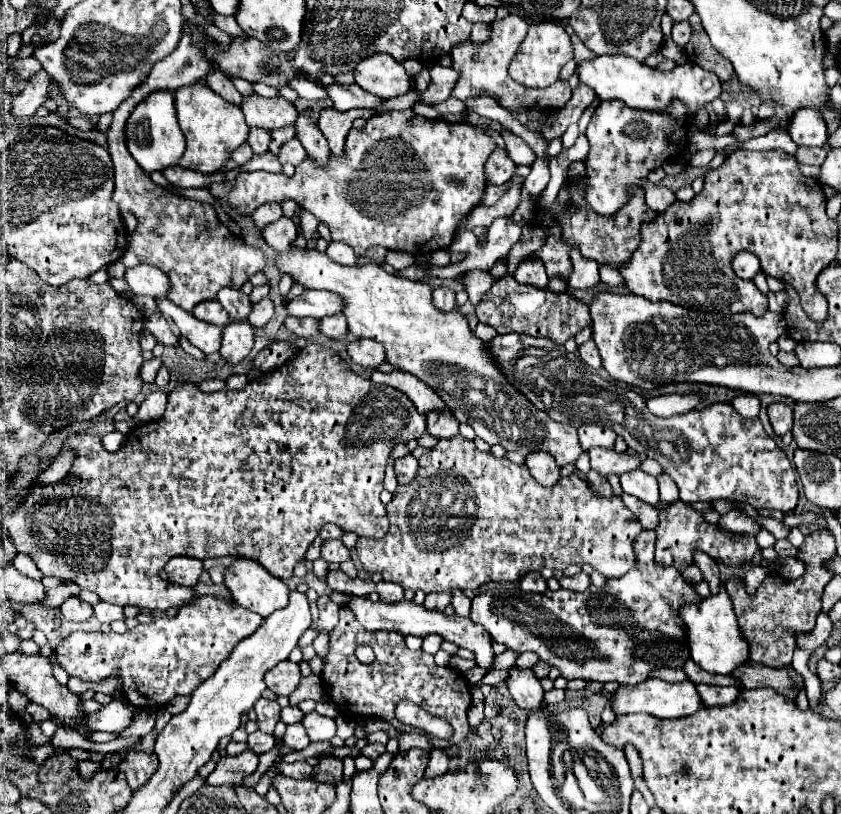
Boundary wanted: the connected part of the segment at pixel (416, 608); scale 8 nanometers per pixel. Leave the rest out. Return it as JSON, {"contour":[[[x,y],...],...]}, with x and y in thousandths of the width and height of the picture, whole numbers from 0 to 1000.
{"contour":[[[416,731],[414,746],[421,751],[426,765],[430,765],[433,773],[440,773],[440,775],[459,773],[459,775],[473,775],[478,780],[497,780],[497,783],[507,783],[511,778],[518,778],[526,785],[542,790],[545,795],[559,797],[566,805],[566,814],[571,819],[583,822],[583,817],[585,817],[587,800],[585,800],[583,780],[578,778],[578,773],[573,773],[571,768],[561,765],[554,758],[545,758],[545,756],[533,758],[528,753],[511,751],[504,743],[495,743],[490,738],[473,738],[473,741],[454,741],[454,738],[449,738],[449,741],[442,741],[438,733],[421,733],[421,731]]]}

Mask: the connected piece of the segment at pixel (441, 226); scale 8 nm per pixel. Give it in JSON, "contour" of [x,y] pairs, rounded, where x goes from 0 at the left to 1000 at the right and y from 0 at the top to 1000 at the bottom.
{"contour":[[[488,134],[461,136],[442,144],[430,161],[419,158],[411,171],[411,188],[407,193],[395,193],[392,208],[373,208],[373,203],[369,203],[369,195],[364,195],[352,205],[350,217],[319,210],[285,213],[278,222],[254,225],[250,235],[254,242],[269,244],[285,262],[300,262],[312,249],[335,249],[338,242],[345,242],[373,262],[376,269],[390,274],[395,296],[414,299],[421,303],[423,316],[430,316],[442,301],[452,301],[464,308],[507,313],[535,303],[549,269],[573,249],[578,232],[576,200],[587,183],[590,173],[564,154],[507,146],[492,141]]]}

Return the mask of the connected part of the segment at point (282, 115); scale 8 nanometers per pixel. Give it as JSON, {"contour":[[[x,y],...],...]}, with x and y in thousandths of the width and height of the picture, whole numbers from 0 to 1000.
{"contour":[[[309,117],[290,119],[288,139],[293,144],[295,156],[312,156],[319,161],[350,154],[354,146],[352,131],[338,119],[331,122],[316,122]]]}

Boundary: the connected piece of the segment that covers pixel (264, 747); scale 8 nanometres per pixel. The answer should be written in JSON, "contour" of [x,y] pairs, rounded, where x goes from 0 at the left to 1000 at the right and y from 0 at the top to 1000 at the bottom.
{"contour":[[[304,898],[304,900],[297,900],[295,903],[295,918],[304,925],[304,928],[312,928],[316,923],[321,923],[326,918],[326,905],[323,903],[316,903],[312,898]]]}

